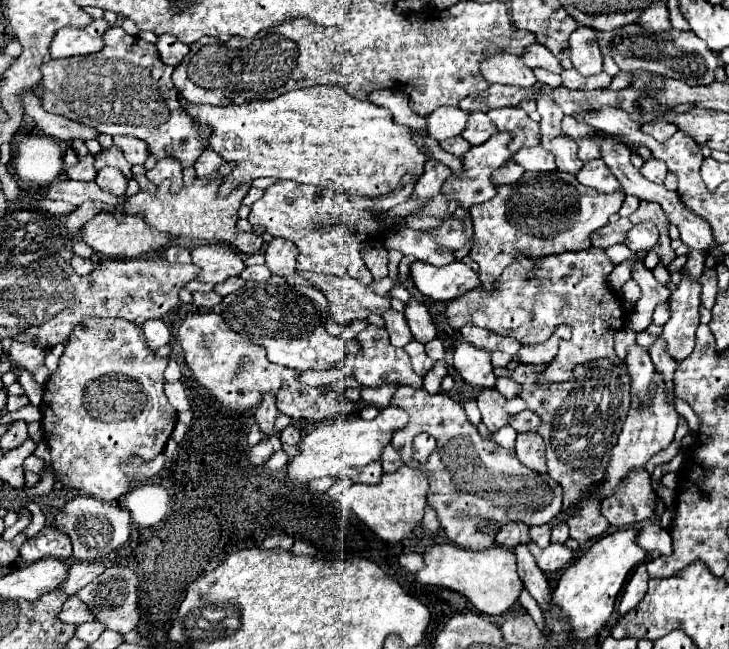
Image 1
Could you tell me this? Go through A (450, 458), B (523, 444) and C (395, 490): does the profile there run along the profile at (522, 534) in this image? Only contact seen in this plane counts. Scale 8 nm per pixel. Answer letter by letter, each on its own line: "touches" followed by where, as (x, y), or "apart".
A: touches (509, 523)
B: apart
C: apart

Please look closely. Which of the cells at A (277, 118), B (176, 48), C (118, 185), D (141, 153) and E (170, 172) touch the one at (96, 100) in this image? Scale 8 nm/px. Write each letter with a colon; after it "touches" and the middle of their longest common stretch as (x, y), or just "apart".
A: touches (197, 123)
B: touches (161, 59)
C: apart
D: touches (136, 137)
E: touches (173, 158)

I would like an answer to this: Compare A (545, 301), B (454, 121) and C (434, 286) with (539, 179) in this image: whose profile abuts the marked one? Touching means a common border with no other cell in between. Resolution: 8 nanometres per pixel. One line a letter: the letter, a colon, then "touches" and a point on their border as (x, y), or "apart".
A: touches (531, 260)
B: apart
C: touches (479, 278)

